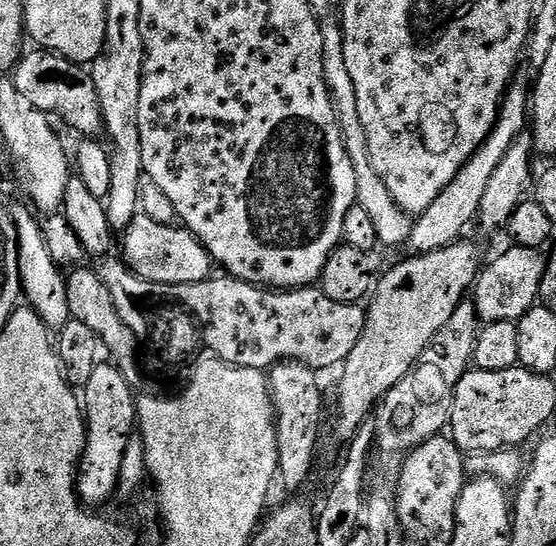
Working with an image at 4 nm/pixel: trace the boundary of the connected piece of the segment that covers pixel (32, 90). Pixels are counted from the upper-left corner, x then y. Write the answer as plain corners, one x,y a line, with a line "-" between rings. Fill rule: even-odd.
41,55
34,61
22,60
16,66
17,75
16,92
30,105
36,109
43,110
44,113
62,117
71,128
85,139
93,139
98,136
97,132
103,129
103,116
101,104
97,98
97,88
93,86
92,76
85,73
84,68
78,67
74,62
66,57
56,55

